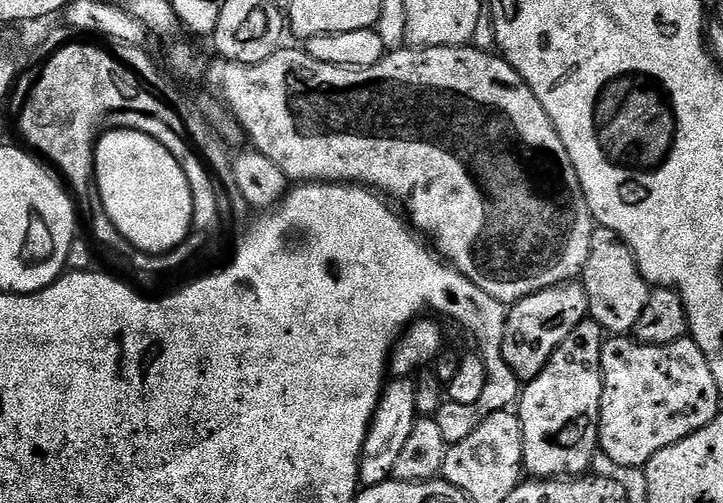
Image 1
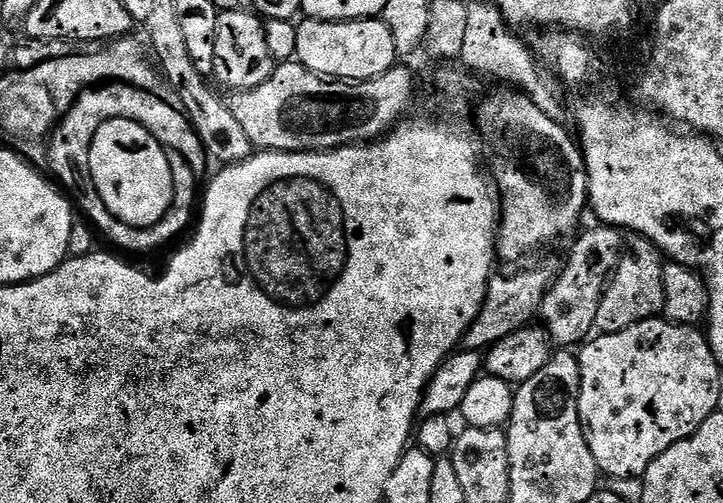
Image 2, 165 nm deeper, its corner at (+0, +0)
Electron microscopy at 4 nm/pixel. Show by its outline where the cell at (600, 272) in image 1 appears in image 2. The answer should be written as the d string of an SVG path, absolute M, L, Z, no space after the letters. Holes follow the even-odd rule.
M635 234L627 237L624 251L620 253L620 261L616 263L608 285L604 287L604 297L598 306L598 318L596 319L595 331L600 334L618 334L618 330L626 330L643 320L651 320L659 317L664 310L664 265L665 257L644 236Z

